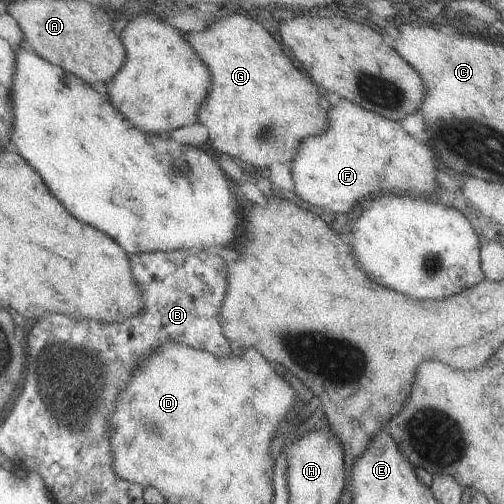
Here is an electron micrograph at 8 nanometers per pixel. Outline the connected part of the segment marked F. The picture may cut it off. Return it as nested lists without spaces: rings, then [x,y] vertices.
[[[339,100],[327,112],[327,128],[319,136],[307,136],[297,147],[297,156],[291,164],[291,176],[295,194],[317,208],[327,208],[331,212],[347,212],[355,202],[364,203],[375,192],[409,192],[411,196],[427,197],[435,186],[435,154],[429,146],[415,142],[397,122],[383,118],[370,110],[363,110],[347,100]]]

